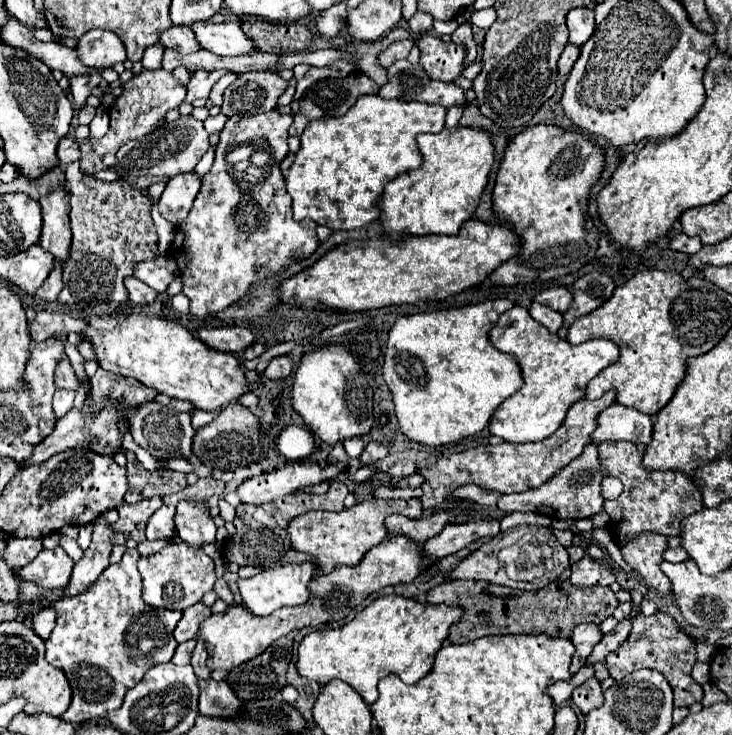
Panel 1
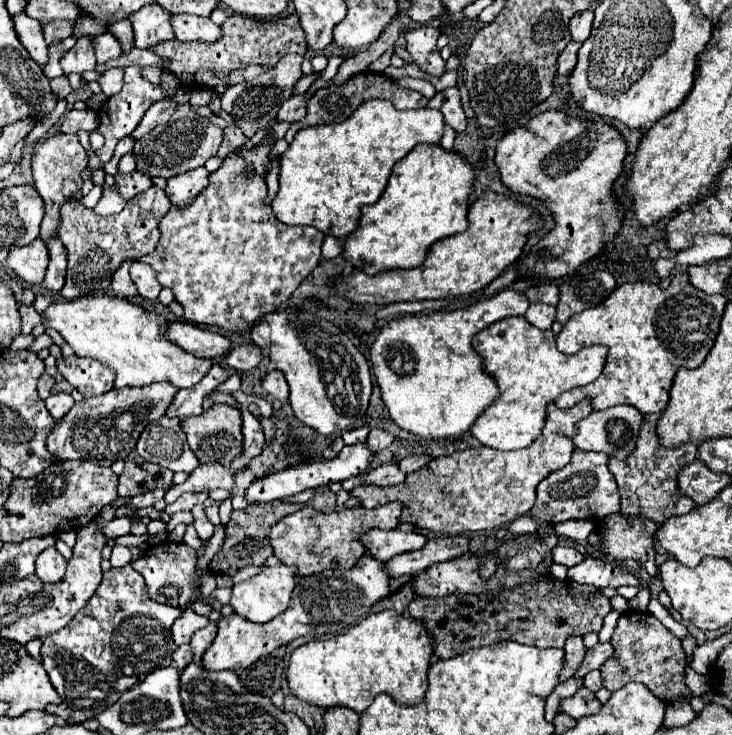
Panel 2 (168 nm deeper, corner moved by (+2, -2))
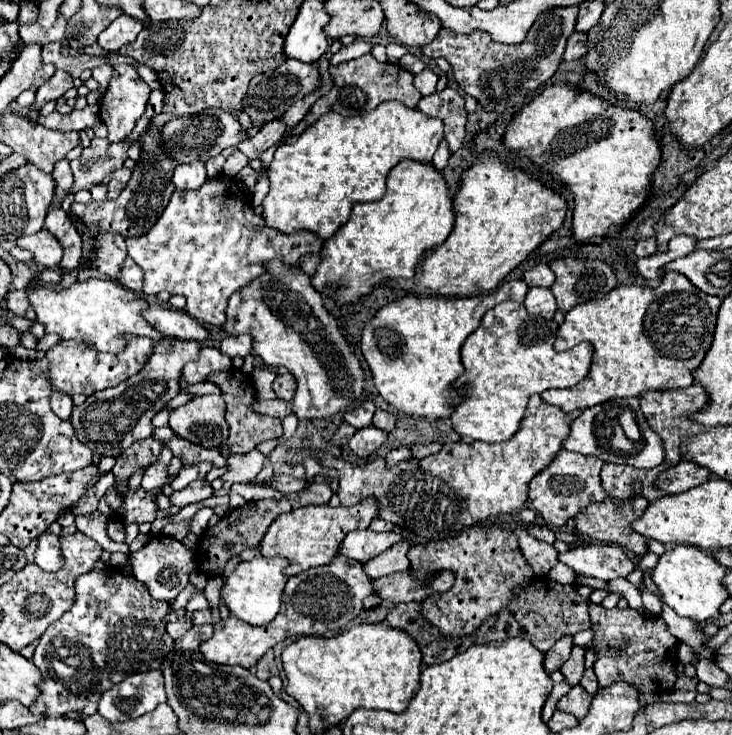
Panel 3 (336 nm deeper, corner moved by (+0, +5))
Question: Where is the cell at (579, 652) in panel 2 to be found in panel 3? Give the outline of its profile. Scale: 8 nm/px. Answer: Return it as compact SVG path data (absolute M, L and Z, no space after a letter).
M567 635L567 637L559 639L559 643L555 643L555 647L551 647L551 651L547 651L545 671L553 673L553 671L561 669L561 665L569 659L571 649L573 649L573 637L571 637L571 635Z

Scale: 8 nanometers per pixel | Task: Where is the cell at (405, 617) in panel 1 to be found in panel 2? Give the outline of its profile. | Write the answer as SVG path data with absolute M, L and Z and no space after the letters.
M391 610L367 616L331 640L311 640L293 650L287 682L299 700L323 710L345 706L361 714L377 694L389 694L399 706L413 706L427 692L427 670L433 654L425 626Z

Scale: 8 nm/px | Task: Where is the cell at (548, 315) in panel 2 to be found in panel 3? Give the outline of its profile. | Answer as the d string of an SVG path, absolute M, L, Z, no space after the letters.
M543 287L529 289L523 305L531 315L539 315L543 319L553 319L555 311L557 311L555 297L553 297L551 289L543 289Z

